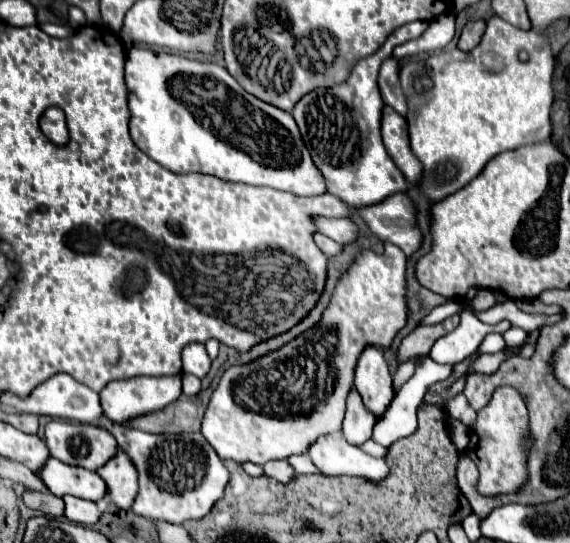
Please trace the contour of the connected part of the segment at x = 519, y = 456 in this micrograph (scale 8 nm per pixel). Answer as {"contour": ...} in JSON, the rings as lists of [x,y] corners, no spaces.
{"contour":[[[501,386],[493,392],[491,402],[477,412],[477,424],[471,430],[471,442],[465,450],[479,468],[477,492],[481,496],[515,494],[527,484],[527,458],[533,444],[529,432],[529,414],[523,398],[511,386]]]}

